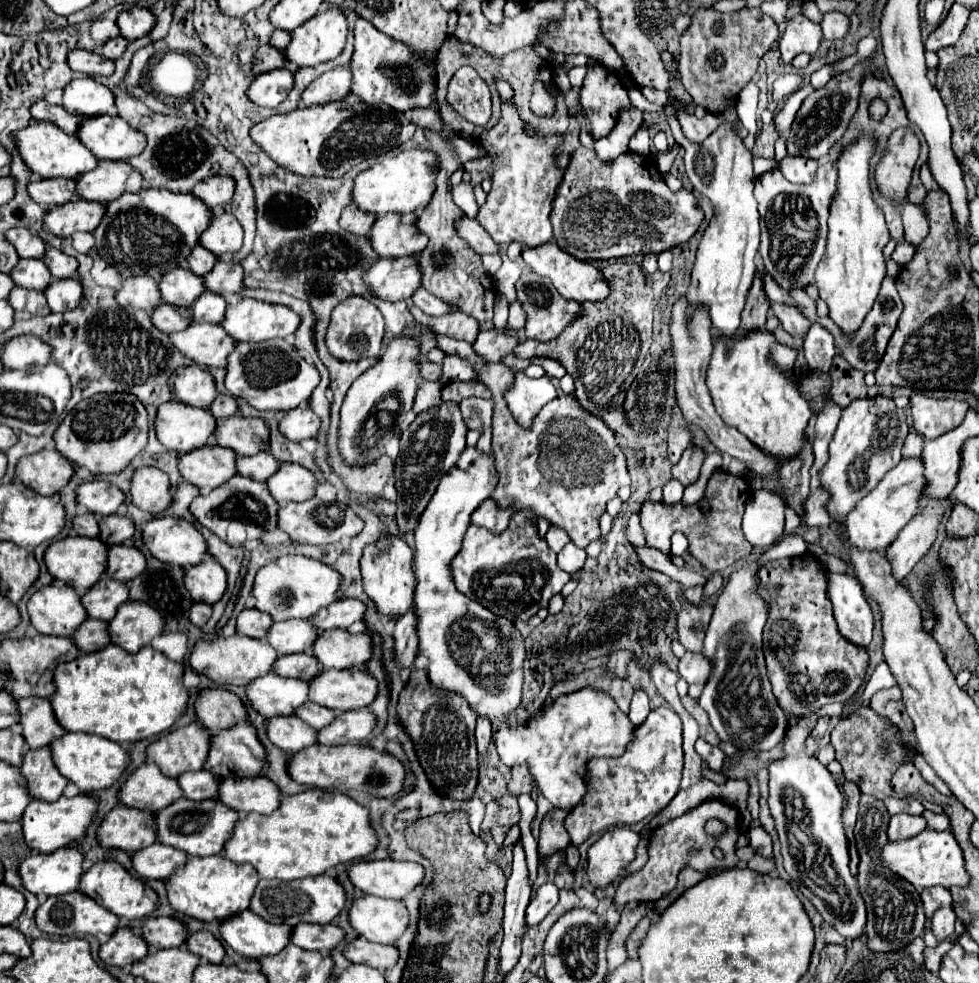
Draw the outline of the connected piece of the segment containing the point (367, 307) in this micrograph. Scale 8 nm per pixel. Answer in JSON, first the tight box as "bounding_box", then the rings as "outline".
{"bounding_box":[326,296,384,360],"outline":[[[350,296],[334,308],[326,334],[326,344],[330,354],[338,360],[360,360],[372,356],[376,358],[382,348],[382,336],[384,336],[384,320],[380,310],[364,296]]]}

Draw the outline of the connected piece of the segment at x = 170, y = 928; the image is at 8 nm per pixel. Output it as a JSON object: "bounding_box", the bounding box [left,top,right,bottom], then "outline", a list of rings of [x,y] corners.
{"bounding_box":[142,916,188,948],"outline":[[[174,916],[146,918],[142,936],[154,948],[176,948],[186,942],[188,926]]]}

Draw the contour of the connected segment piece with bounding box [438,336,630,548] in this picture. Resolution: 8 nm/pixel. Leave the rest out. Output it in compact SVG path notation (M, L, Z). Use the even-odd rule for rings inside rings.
M438 336L438 348L446 354L468 360L474 372L478 372L476 380L492 392L492 450L496 456L496 470L500 474L492 498L502 508L516 506L518 510L534 510L536 516L544 516L550 524L564 528L570 540L580 548L600 540L600 518L606 512L608 500L616 496L618 488L630 484L626 458L614 432L600 418L582 410L570 394L550 400L534 418L534 424L530 428L522 428L504 400L508 386L514 384L514 372L508 366L502 362L486 362L474 352L472 344L452 340L448 336Z

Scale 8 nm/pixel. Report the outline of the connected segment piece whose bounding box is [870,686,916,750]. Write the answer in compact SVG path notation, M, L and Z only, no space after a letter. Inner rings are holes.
M898 686L878 690L870 700L870 708L874 708L880 716L888 718L892 724L898 724L898 730L902 730L902 734L906 734L906 742L908 742L910 750L914 750L916 738L912 732L912 720L910 720L908 712L904 710L902 692L898 690Z

